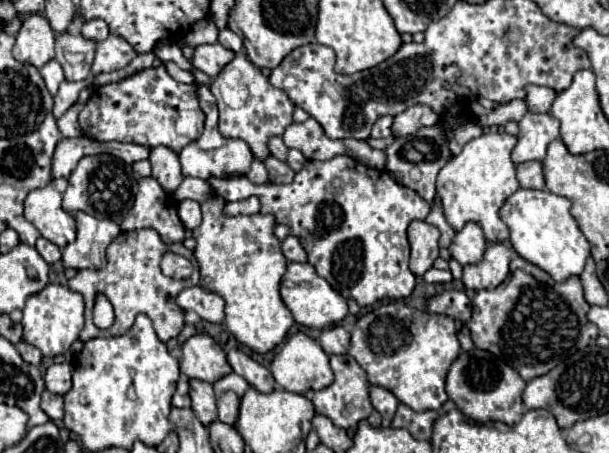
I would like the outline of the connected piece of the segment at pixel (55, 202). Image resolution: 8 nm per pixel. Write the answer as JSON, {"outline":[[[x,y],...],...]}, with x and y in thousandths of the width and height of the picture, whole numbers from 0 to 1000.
{"outline":[[[92,393],[79,411],[53,419],[39,446],[39,477],[66,517],[95,547],[125,530],[125,490],[102,464],[102,428],[112,411],[108,393]]]}

